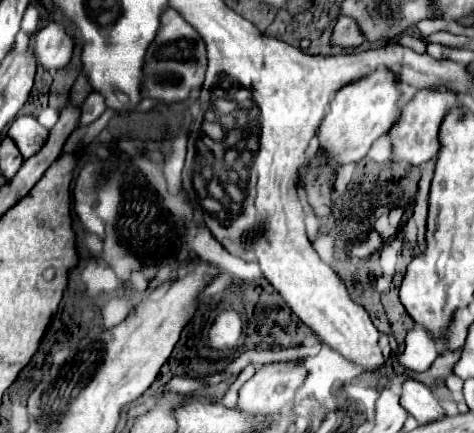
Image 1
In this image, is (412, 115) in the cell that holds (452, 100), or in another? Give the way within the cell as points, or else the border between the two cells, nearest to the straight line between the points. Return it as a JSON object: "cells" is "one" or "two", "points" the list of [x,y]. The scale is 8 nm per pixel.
{"cells":"one","points":[[431,107]]}

